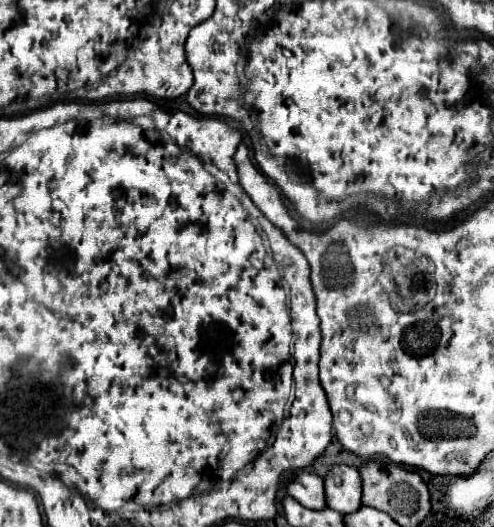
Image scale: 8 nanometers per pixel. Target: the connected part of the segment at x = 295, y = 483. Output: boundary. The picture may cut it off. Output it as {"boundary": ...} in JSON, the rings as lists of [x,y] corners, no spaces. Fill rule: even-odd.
{"boundary":[[[301,471],[287,483],[287,493],[297,499],[301,505],[321,511],[327,507],[325,499],[325,483],[319,475]]]}

